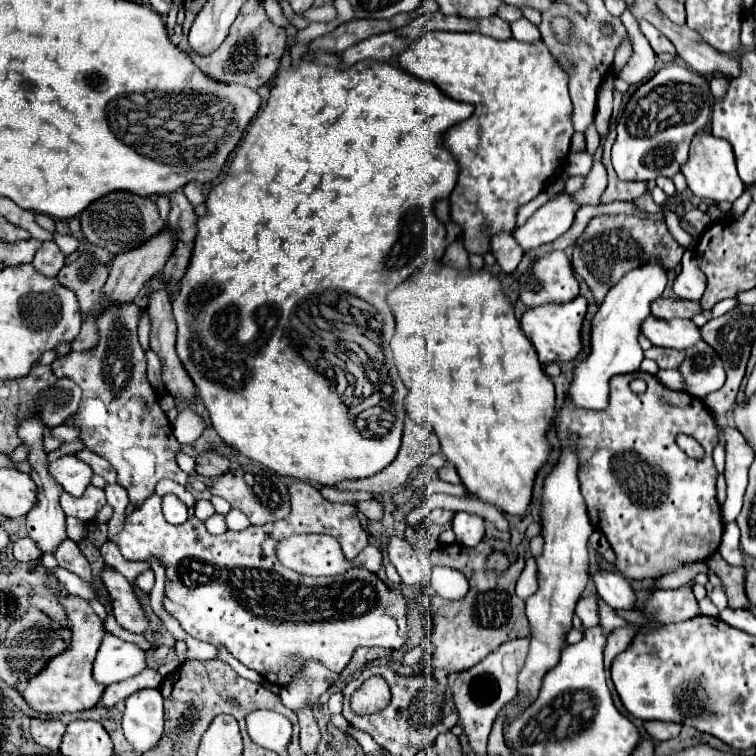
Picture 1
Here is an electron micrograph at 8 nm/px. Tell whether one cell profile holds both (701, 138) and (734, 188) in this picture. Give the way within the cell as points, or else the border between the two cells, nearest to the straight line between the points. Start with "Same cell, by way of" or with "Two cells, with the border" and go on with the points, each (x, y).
Same cell, by way of (735, 187)

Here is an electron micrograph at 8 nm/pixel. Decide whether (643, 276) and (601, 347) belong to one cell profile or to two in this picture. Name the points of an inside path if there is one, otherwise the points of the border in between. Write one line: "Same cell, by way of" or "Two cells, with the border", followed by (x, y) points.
Same cell, by way of (625, 306)

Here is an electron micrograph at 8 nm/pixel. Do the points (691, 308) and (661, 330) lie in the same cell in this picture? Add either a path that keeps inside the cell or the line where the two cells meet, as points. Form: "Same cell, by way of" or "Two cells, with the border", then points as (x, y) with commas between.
Two cells, with the border (651, 314), (657, 320), (669, 321), (683, 318), (692, 320)

